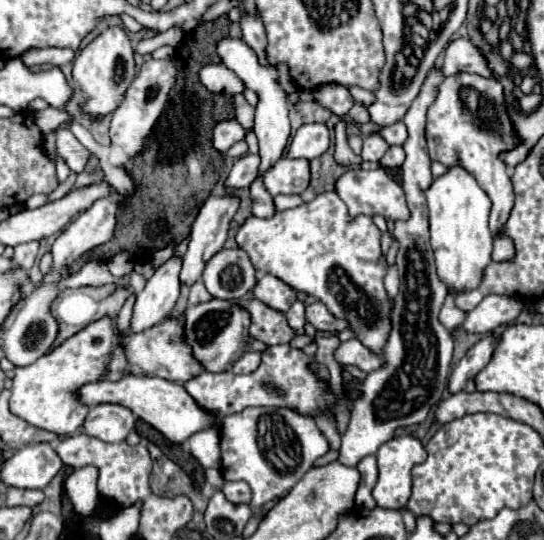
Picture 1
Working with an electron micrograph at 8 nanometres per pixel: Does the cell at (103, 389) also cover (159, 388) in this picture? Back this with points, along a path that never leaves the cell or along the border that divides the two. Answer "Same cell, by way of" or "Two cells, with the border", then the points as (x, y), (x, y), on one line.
Same cell, by way of (123, 383), (132, 383)

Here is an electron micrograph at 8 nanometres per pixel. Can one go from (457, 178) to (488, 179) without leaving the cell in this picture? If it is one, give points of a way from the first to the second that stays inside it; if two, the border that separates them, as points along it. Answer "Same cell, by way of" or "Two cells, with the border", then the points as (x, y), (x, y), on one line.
Two cells, with the border (448, 168), (459, 166), (465, 169), (467, 173), (473, 175), (481, 189), (489, 196), (492, 203), (489, 227), (494, 235), (492, 259)

